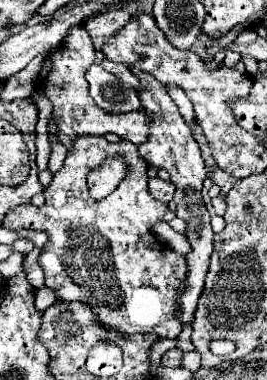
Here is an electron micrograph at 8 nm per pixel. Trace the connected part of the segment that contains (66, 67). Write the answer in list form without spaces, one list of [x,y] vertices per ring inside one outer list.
[[[82,25],[72,27],[70,35],[68,35],[68,43],[64,41],[58,49],[52,51],[52,55],[46,57],[42,69],[40,69],[40,77],[38,77],[38,89],[44,91],[44,95],[48,97],[48,101],[52,103],[52,115],[48,119],[48,123],[56,123],[56,135],[58,141],[70,151],[74,139],[78,135],[104,135],[104,133],[116,133],[122,139],[128,139],[134,145],[140,145],[142,141],[146,141],[146,129],[150,127],[150,123],[146,121],[146,115],[142,111],[134,111],[134,113],[108,113],[104,109],[100,109],[98,105],[94,105],[92,97],[88,95],[88,85],[84,81],[84,73],[86,69],[94,63],[96,53],[90,41],[88,31]]]

